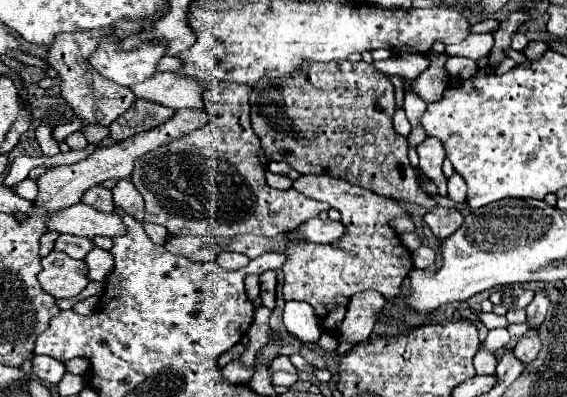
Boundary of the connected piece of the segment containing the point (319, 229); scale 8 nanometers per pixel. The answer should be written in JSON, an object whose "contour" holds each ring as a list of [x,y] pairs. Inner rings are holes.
{"contour":[[[312,218],[300,224],[300,228],[290,230],[292,234],[298,234],[302,240],[318,242],[318,244],[332,244],[344,234],[344,224],[342,222],[332,222],[332,220],[322,220],[322,218]]]}

